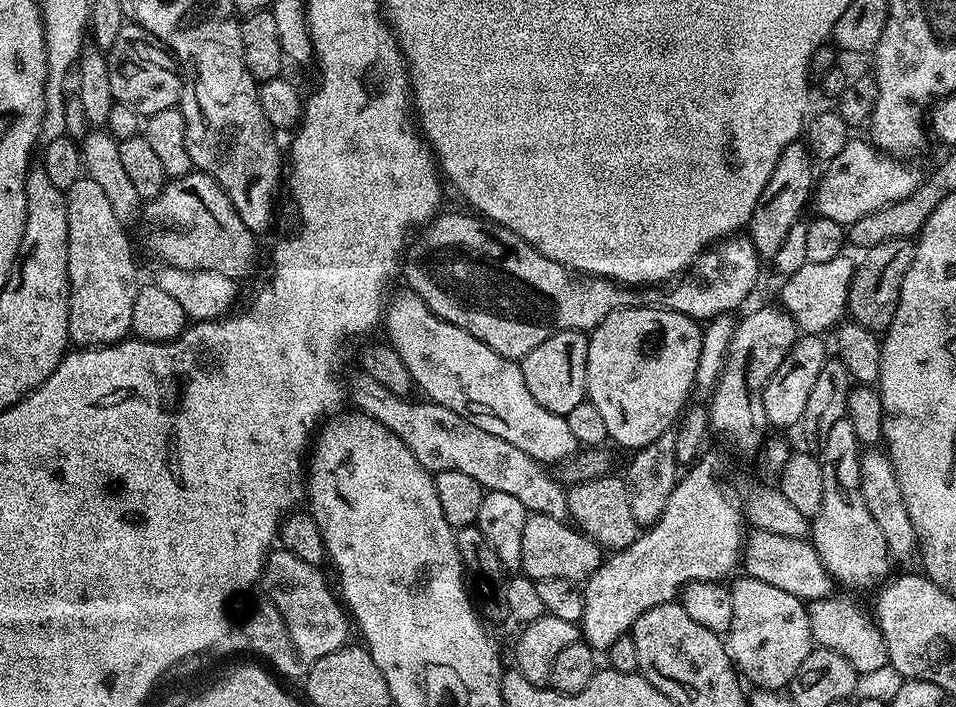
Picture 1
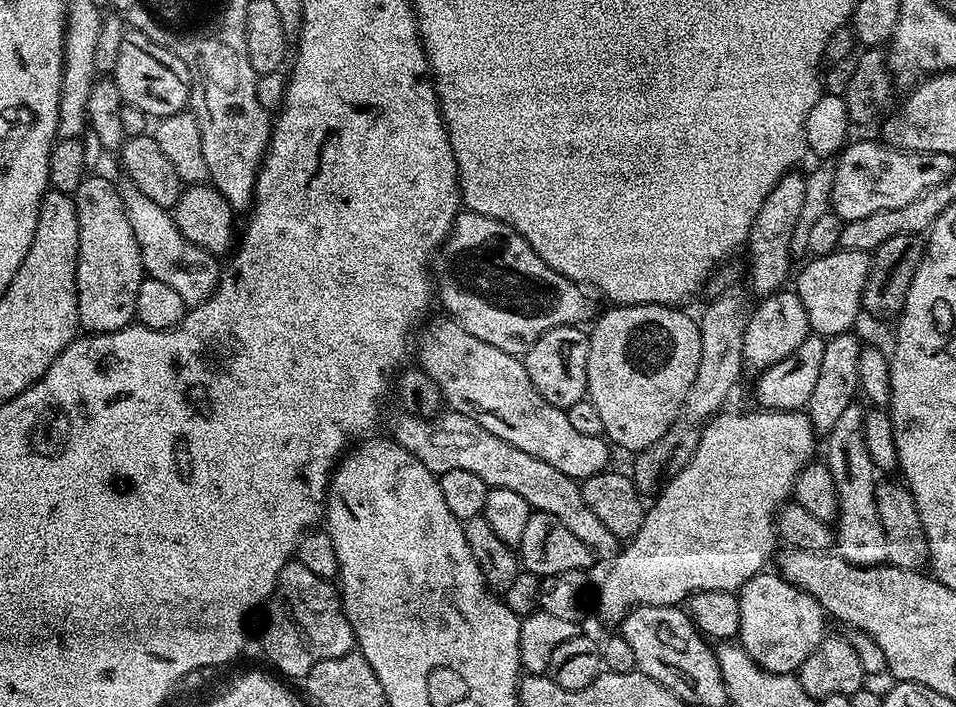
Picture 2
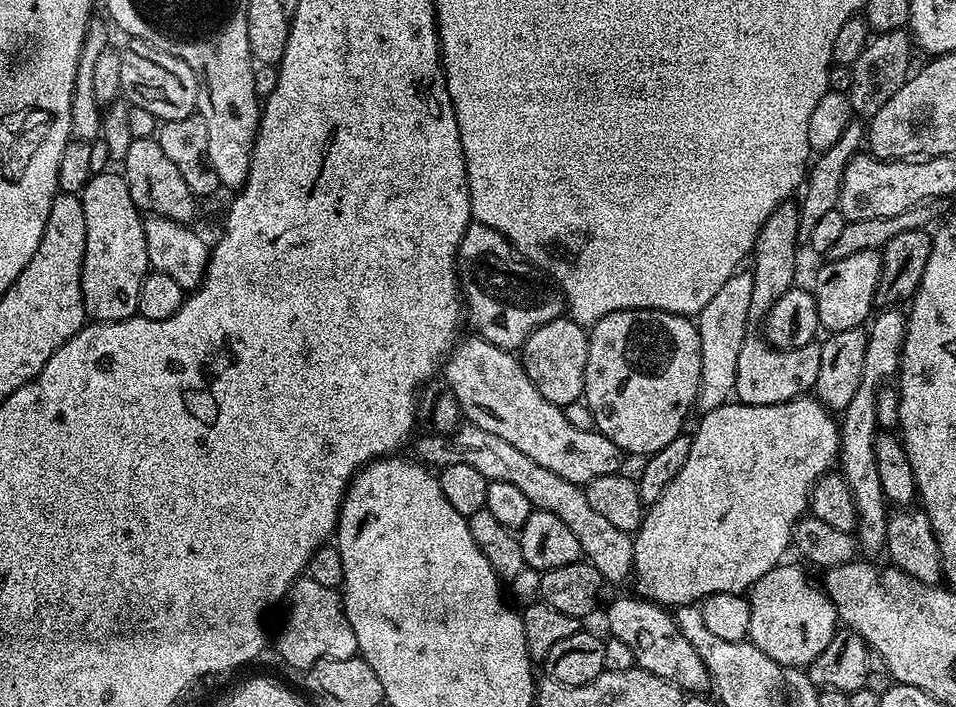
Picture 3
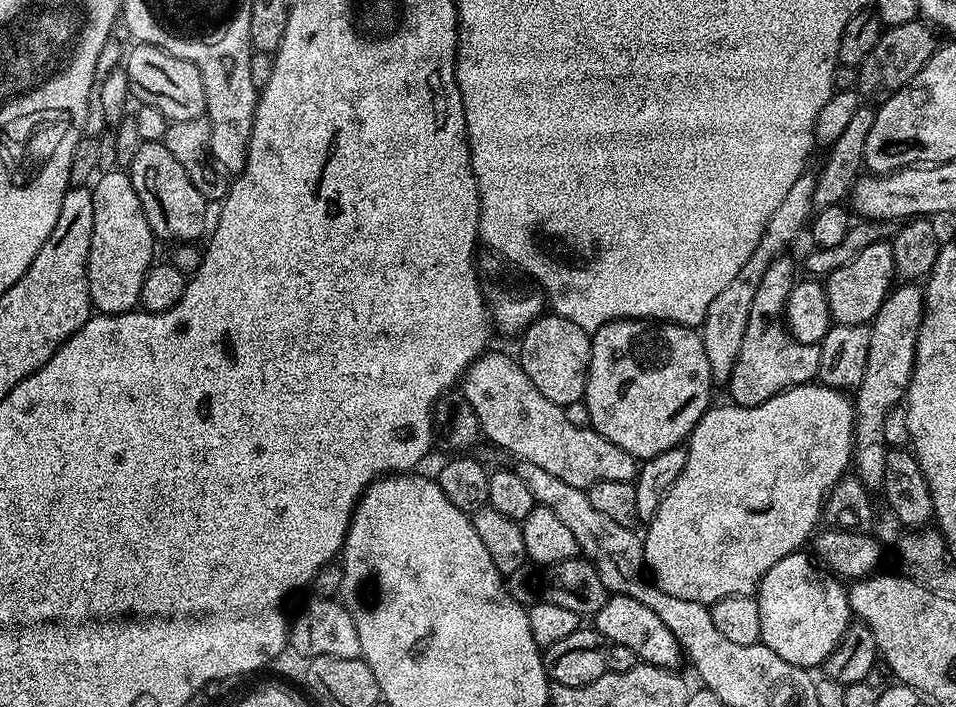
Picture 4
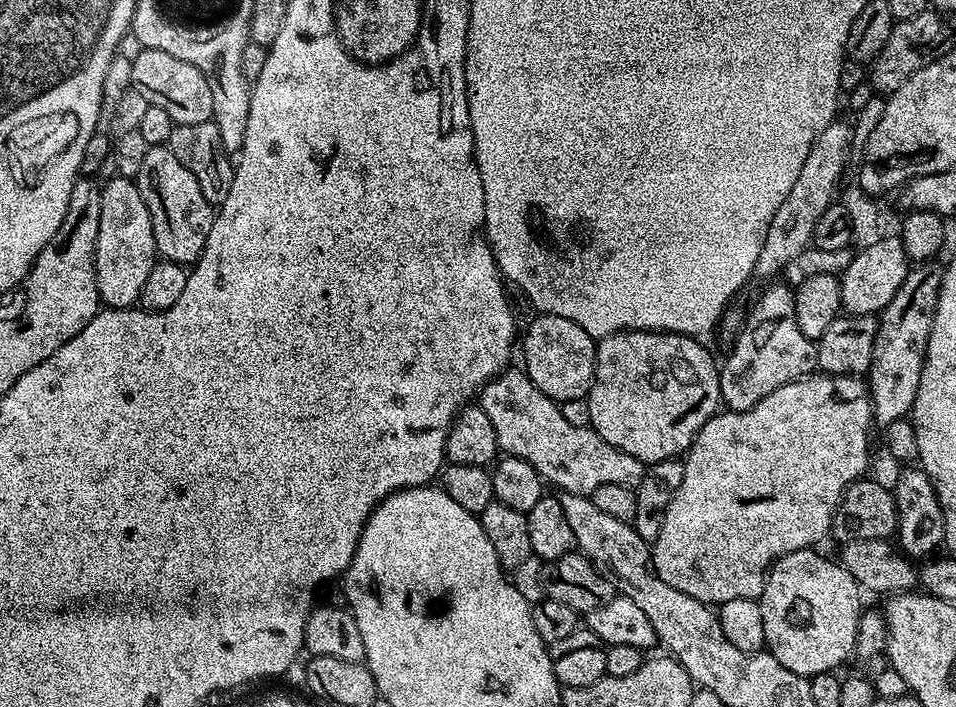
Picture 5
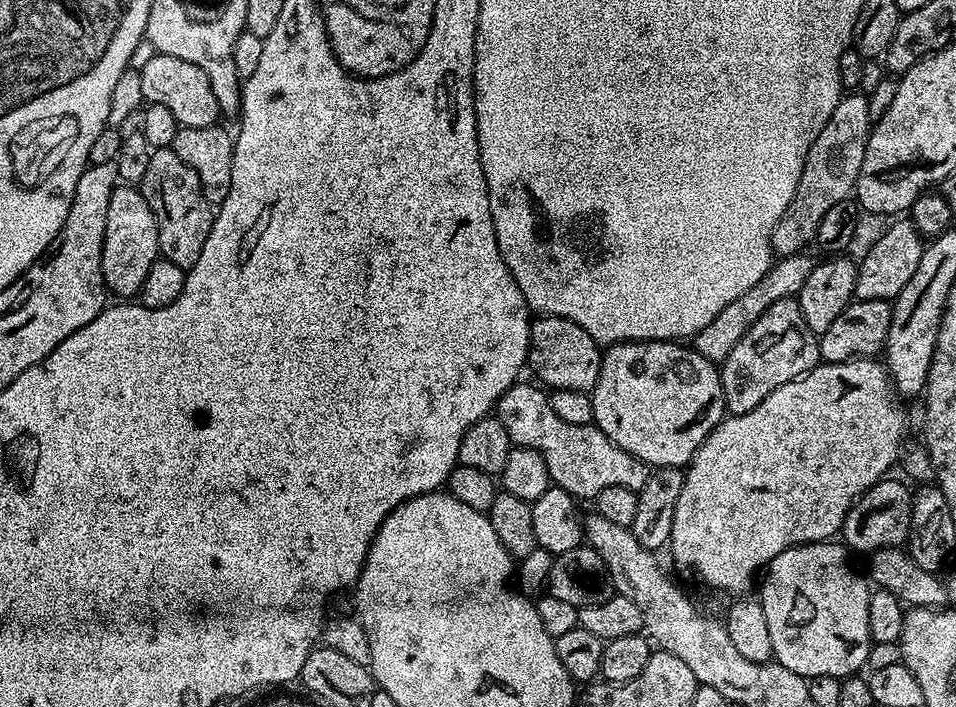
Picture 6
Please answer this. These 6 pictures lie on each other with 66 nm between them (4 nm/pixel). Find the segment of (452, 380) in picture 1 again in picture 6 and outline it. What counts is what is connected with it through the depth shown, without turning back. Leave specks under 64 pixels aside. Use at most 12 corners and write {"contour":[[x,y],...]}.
{"contour":[[514,383],[496,403],[515,447],[542,454],[577,501],[639,491],[646,464],[593,423],[570,426],[549,393]]}

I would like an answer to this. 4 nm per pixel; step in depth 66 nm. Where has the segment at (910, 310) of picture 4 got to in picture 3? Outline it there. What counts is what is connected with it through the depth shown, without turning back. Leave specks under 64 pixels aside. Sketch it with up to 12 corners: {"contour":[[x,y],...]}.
{"contour":[[888,306],[866,328],[862,382],[838,420],[838,468],[856,503],[855,539],[885,547],[874,462],[876,394],[900,370],[908,321]]}

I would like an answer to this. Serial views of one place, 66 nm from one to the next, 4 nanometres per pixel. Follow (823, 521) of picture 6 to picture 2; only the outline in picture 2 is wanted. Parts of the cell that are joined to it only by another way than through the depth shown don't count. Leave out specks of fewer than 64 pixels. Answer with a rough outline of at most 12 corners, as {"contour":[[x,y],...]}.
{"contour":[[721,411],[600,580],[600,616],[739,593],[813,463],[803,411]]}

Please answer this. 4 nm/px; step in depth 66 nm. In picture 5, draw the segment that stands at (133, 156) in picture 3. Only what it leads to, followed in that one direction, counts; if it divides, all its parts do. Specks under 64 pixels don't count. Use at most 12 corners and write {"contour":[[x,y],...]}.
{"contour":[[166,146],[134,179],[157,253],[195,264],[214,205]]}

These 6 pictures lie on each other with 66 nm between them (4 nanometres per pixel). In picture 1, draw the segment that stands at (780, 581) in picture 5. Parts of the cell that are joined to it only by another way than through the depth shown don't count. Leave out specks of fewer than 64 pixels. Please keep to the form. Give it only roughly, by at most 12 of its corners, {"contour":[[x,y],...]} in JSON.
{"contour":[[747,574],[726,647],[753,689],[787,689],[814,647],[805,601]]}

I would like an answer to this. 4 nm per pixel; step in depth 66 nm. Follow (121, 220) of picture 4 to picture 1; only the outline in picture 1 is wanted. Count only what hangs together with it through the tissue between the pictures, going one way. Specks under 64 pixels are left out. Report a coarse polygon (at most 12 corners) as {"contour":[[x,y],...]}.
{"contour":[[102,186],[64,192],[68,338],[132,332],[136,260]]}

